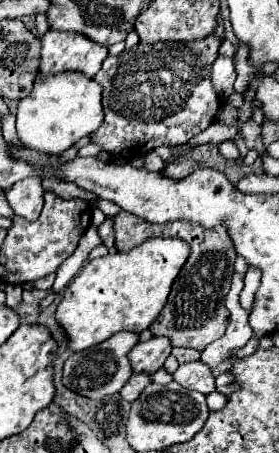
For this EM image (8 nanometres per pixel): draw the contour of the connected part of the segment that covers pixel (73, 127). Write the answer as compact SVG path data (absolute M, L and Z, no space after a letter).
M57 73L55 77L45 77L35 81L31 95L19 101L17 107L17 137L23 145L31 149L39 149L43 153L59 155L65 149L73 147L81 137L91 135L103 123L103 107L101 107L101 85L81 73Z

